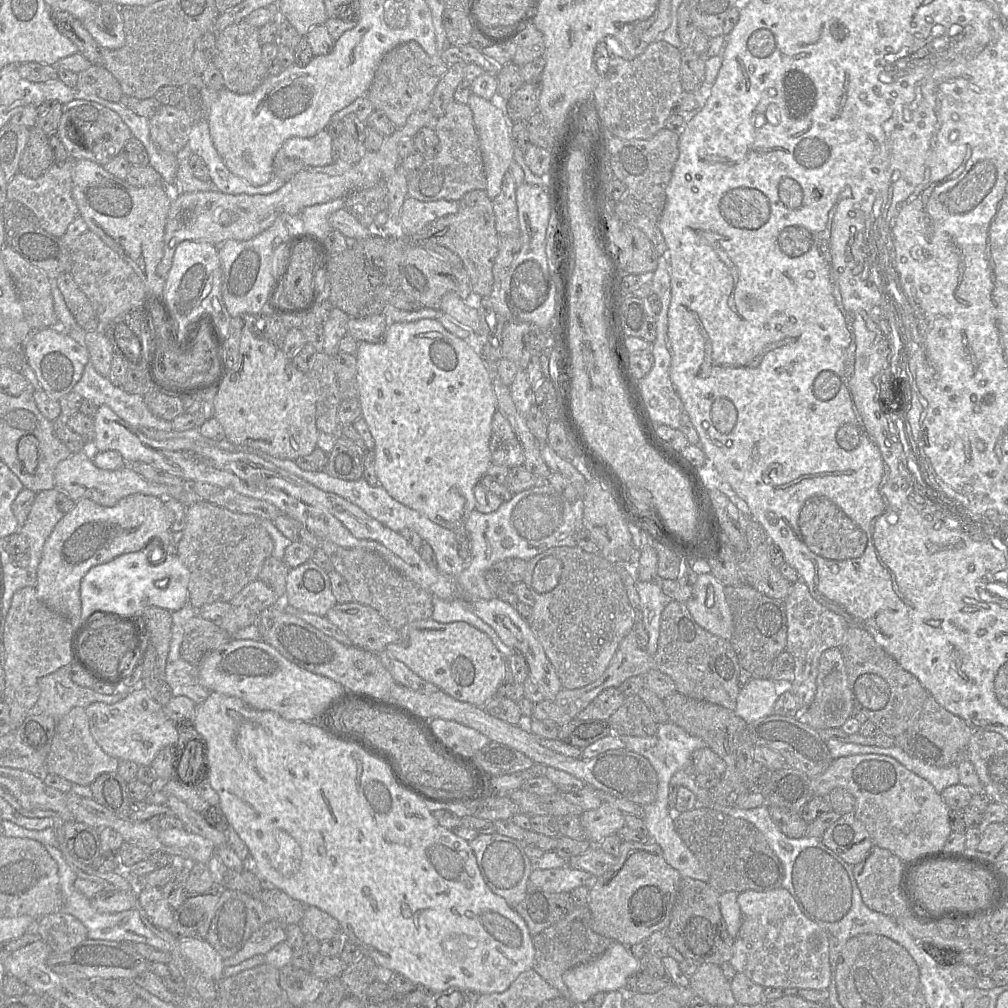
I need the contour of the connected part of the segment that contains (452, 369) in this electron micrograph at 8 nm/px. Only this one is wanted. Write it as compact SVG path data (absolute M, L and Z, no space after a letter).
M436 319L390 323L380 342L358 342L355 356L357 359L358 400L361 407L361 417L366 421L375 442L375 470L380 485L398 502L419 511L432 522L453 531L459 544L460 556L467 557L469 555L469 536L465 524L471 512L477 507L474 488L487 474L489 466L493 464L490 440L493 416L498 409L493 391L492 369L475 351L475 342L466 342L464 339L448 332Z

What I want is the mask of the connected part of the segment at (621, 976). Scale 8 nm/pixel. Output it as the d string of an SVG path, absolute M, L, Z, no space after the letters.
M615 942L600 957L591 962L577 965L563 974L563 981L569 989L570 999L582 1004L598 992L611 992L624 989L627 978L636 975L640 970L640 960L636 958L629 947Z

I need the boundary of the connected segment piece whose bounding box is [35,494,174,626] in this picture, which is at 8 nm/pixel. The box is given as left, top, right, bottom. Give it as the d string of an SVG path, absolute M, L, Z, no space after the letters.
M132 494L113 507L103 507L81 499L56 524L47 538L37 570L36 597L51 610L64 616L73 626L81 619L80 584L93 566L142 550L153 540L170 543L174 514L162 498Z

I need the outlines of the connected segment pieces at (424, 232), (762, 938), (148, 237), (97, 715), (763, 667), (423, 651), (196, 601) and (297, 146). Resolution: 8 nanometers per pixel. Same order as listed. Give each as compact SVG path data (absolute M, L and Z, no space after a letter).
M472 190L458 201L458 211L424 227L410 237L408 244L438 244L454 252L466 269L474 298L489 298L494 287L492 268L498 254L500 237L495 229L492 200L485 190Z
M787 889L747 890L738 893L737 902L742 923L729 961L736 972L763 988L828 989L830 962L827 936L804 915Z
M76 160L72 195L88 229L128 263L144 284L150 305L164 303L165 278L157 273L163 257L164 232L171 206L168 186L134 187L90 160Z
M138 688L124 699L114 704L95 702L85 708L91 735L101 749L116 759L127 760L139 766L150 766L158 752L167 746L175 746L179 739L177 725L164 713L163 706L157 703L144 688Z
M749 585L725 586L724 593L734 624L730 643L741 668L749 671L752 678L769 678L776 657L786 650L787 617L784 600L768 597Z
M429 618L410 622L398 632L399 642L388 644L385 650L419 677L456 700L484 707L496 695L499 685L505 679L507 657L497 649L487 634L466 622L440 623Z
M199 500L198 502L187 507L186 526L183 530L183 536L176 546L176 555L181 560L181 562L187 567L189 574L190 574L189 583L188 583L188 593L189 593L189 604L191 606L193 606L195 609L199 609L200 607L204 605L211 604L214 602L229 602L247 584L258 579L258 575L259 575L259 572L262 568L264 561L268 557L272 556L273 549L274 549L273 540L271 539L270 535L268 534L264 526L262 525L261 520L262 519L258 518L255 515L235 513L226 508L216 506L204 500Z
M326 129L321 130L316 135L309 138L292 137L287 139L274 157L273 175L274 170L281 165L281 161L284 159L300 160L306 167L326 166L331 164L333 162L332 139L333 138Z

